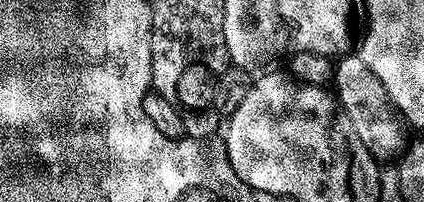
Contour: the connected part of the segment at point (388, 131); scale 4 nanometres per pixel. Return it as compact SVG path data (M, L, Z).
M348 53L334 64L333 94L342 118L344 115L348 125L351 126L350 134L353 136L354 142L358 146L360 143L373 158L392 158L391 160L394 160L404 150L404 124L395 108L392 107L389 97L385 93L385 87L381 85L381 81L377 81L377 77L373 77L373 69L369 69L369 65L365 65L365 61L358 53Z

